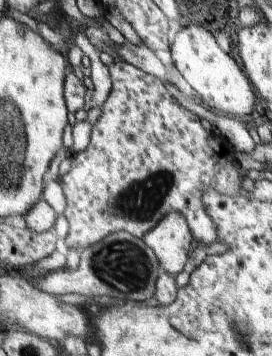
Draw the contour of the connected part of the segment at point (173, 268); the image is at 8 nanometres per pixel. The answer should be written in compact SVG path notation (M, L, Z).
M170 212L143 237L154 251L162 271L177 276L190 253L190 226L182 213Z

